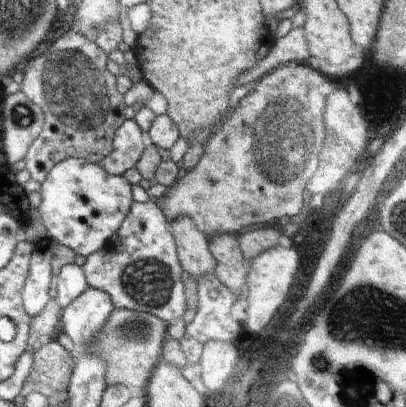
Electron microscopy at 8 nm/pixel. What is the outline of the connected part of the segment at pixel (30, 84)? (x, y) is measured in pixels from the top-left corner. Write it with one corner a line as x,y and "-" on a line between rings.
71,26
70,30
54,43
46,44
42,54
30,59
30,64
24,66
20,76
22,80
18,80
18,84
24,90
24,94
28,94
28,98
44,110
44,116
46,116
44,130
32,144
25,159
26,170
34,181
44,183
52,168
69,157
88,160
90,163
103,167
104,160
112,155
116,132
126,121
124,116
126,104
124,104
124,96
117,90
117,76
108,72
106,62
108,62
108,56
95,42
86,39

